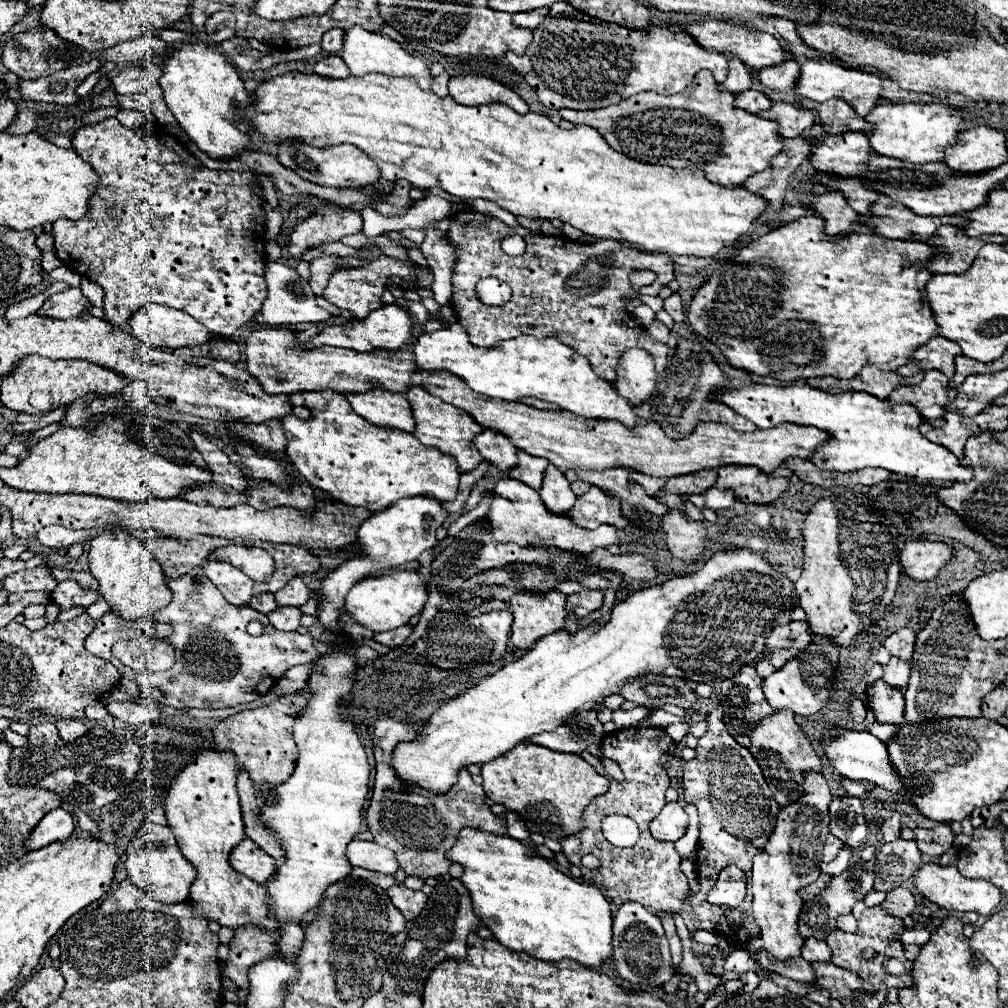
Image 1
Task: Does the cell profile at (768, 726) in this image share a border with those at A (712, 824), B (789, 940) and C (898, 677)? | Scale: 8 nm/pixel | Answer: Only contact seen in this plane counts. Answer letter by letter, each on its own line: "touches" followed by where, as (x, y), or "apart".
A: touches (764, 777)
B: touches (802, 787)
C: apart

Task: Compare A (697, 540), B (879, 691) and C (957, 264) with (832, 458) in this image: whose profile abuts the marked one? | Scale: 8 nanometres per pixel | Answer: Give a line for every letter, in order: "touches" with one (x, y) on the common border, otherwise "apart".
A: apart
B: apart
C: apart

